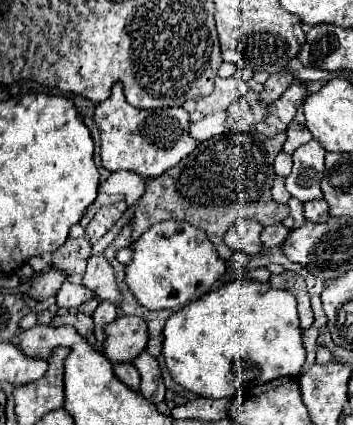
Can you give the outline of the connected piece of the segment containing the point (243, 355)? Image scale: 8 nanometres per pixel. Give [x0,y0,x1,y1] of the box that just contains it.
[163,278,305,398]

